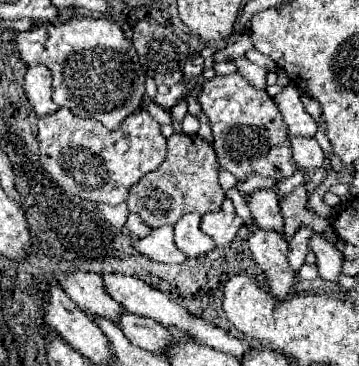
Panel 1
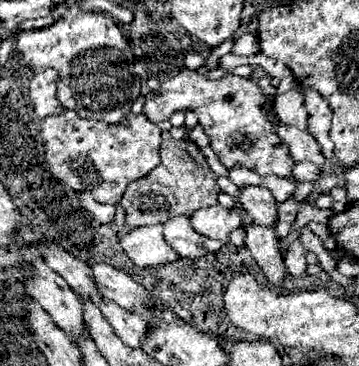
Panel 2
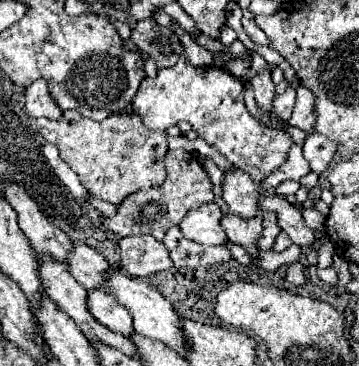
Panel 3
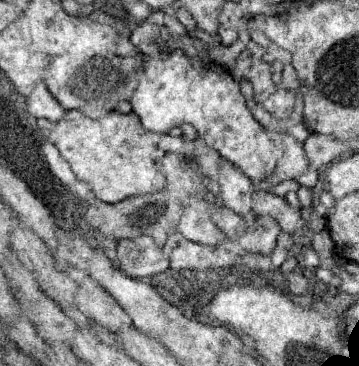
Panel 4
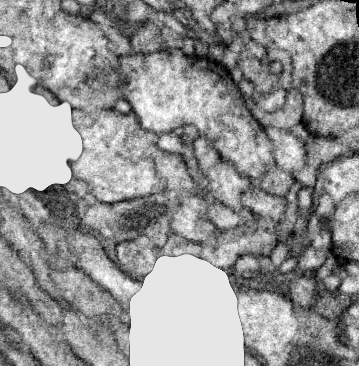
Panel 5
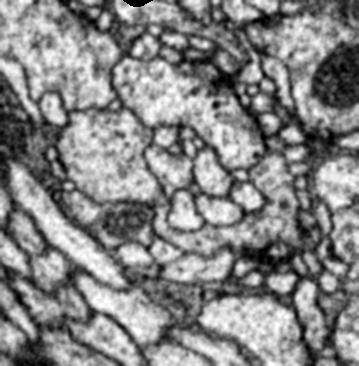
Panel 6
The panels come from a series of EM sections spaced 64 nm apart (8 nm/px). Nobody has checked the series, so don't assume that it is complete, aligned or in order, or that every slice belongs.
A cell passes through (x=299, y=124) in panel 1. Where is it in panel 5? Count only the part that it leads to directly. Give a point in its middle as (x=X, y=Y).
(x=275, y=100)

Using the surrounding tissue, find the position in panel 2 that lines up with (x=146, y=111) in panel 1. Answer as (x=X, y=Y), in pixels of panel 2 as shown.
(x=144, y=111)

